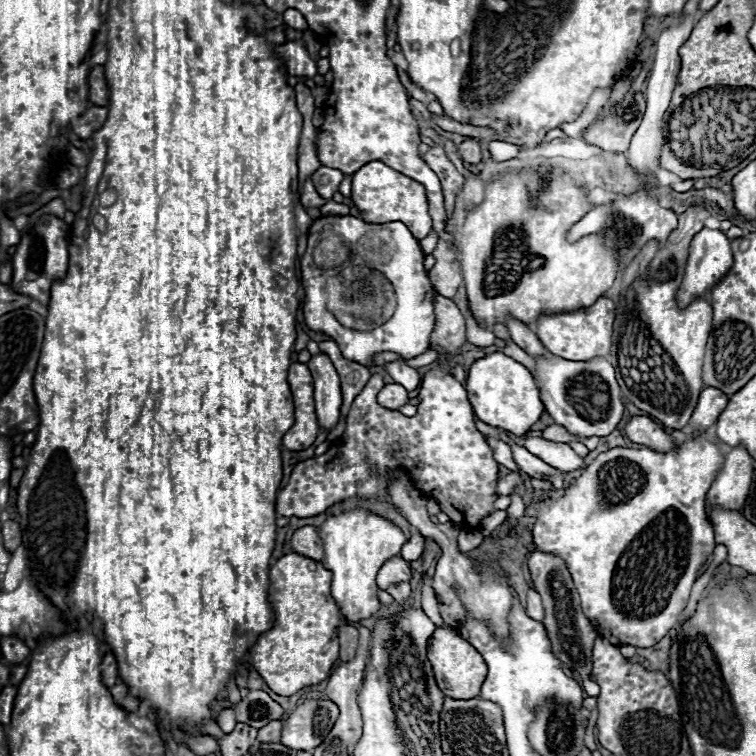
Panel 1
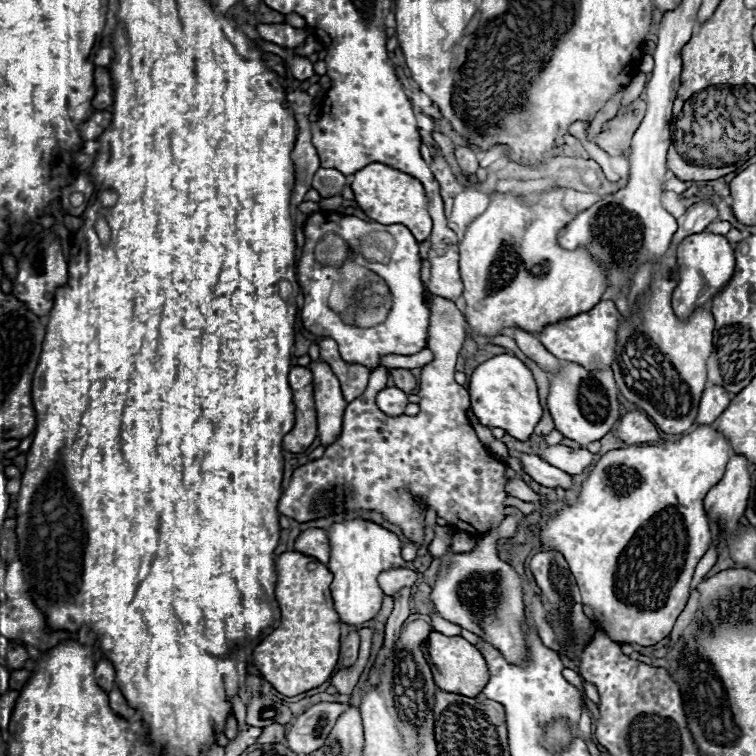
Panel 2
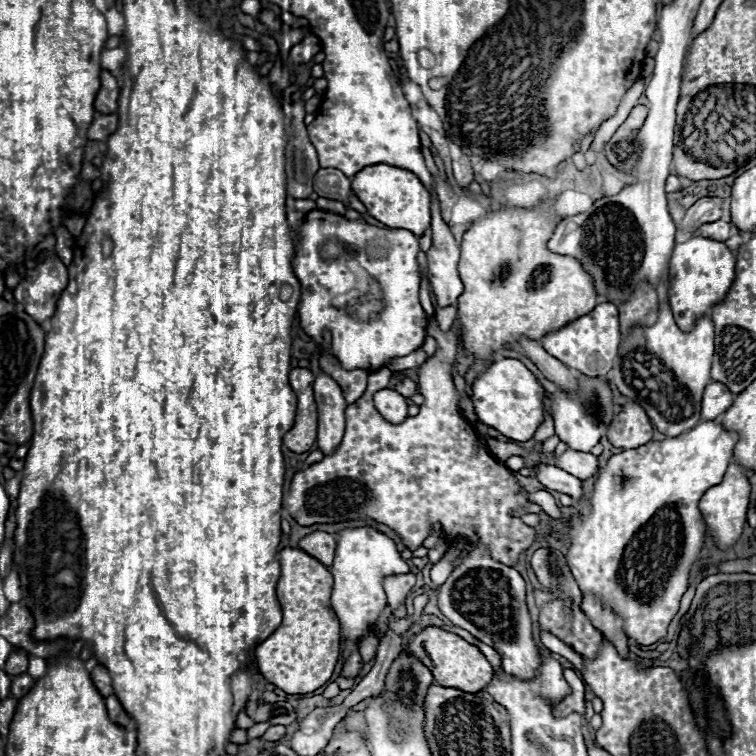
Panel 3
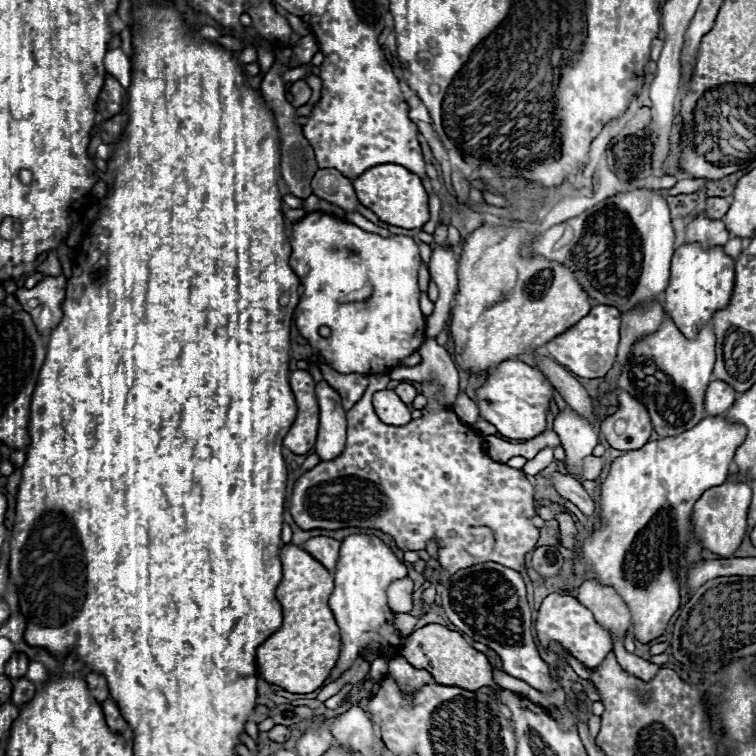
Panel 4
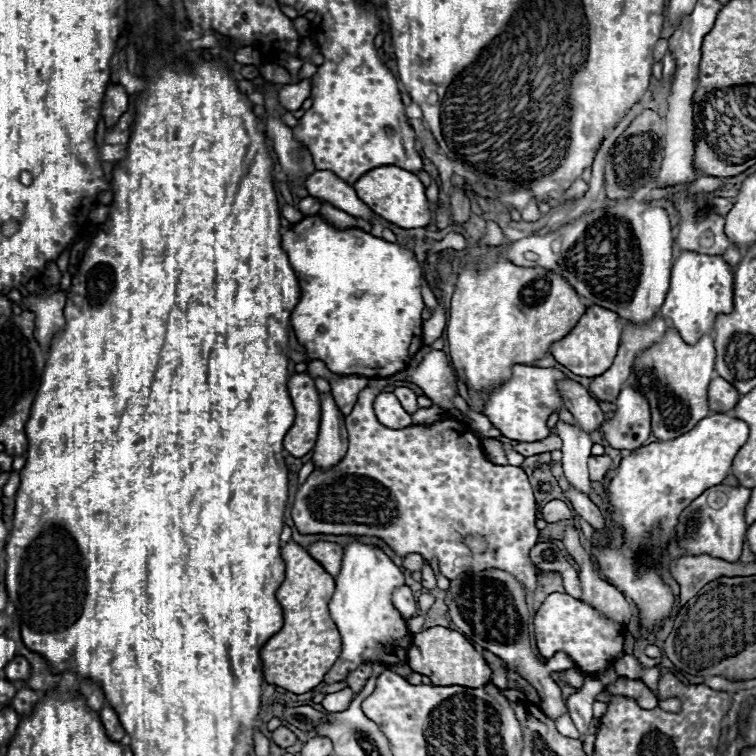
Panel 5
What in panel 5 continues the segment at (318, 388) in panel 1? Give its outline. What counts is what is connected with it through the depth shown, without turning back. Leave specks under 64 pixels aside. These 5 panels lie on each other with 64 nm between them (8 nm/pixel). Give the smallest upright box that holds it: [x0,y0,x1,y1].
[312,394,348,470]

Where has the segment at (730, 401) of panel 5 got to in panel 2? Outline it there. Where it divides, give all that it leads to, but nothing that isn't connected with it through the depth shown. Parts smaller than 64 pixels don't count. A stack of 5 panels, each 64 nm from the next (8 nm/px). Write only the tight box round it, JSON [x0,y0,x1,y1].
[694,386,730,426]

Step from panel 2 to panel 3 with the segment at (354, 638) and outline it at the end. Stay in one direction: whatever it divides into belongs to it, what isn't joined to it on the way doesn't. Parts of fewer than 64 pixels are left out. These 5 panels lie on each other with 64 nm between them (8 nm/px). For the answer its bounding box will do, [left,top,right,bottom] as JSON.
[342,646,362,676]

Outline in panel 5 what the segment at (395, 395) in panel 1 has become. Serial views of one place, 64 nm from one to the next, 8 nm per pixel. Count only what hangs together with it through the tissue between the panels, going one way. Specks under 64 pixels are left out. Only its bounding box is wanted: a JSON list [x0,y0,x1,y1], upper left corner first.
[374,392,412,428]

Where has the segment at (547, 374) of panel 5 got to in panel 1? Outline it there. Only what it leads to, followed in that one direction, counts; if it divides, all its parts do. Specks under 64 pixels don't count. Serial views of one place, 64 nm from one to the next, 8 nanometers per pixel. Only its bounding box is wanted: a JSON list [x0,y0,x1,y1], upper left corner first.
[466,352,544,436]

